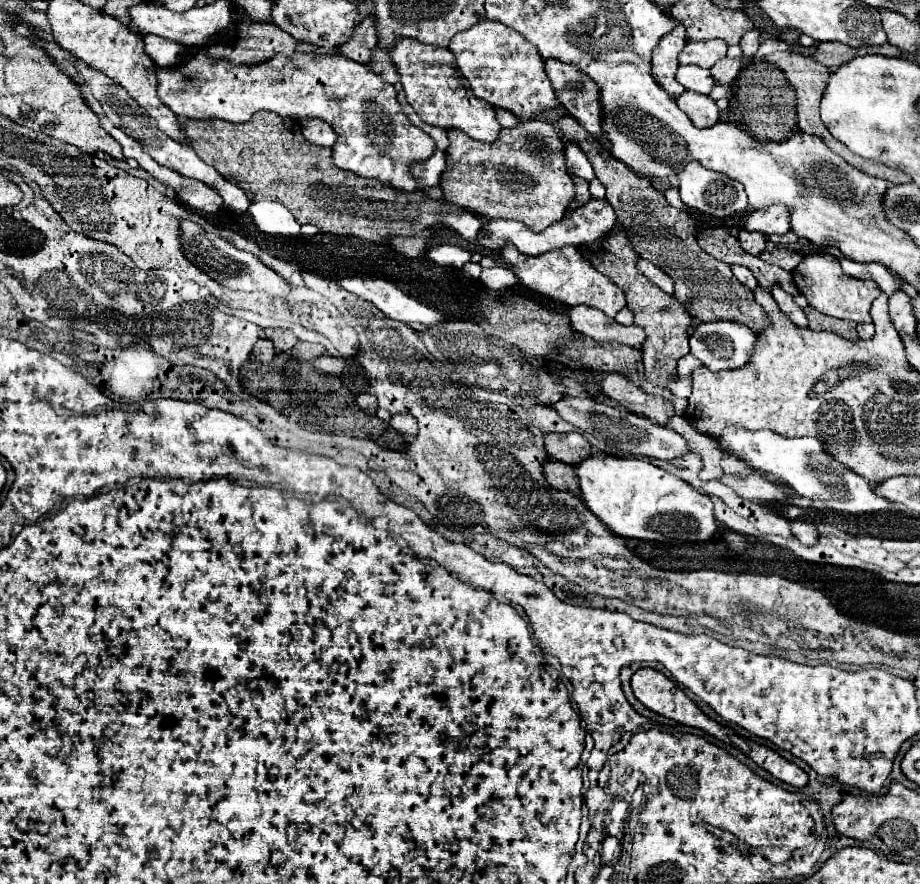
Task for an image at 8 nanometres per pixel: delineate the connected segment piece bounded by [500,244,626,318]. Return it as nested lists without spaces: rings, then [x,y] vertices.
[[[504,244],[500,248],[500,252],[502,252],[502,262],[514,270],[518,282],[542,296],[548,296],[566,306],[586,304],[586,306],[602,310],[610,318],[614,318],[616,312],[626,306],[624,292],[620,288],[616,288],[604,274],[600,274],[596,268],[592,268],[592,264],[586,262],[576,248],[564,248],[558,252],[554,250],[554,252],[534,256],[534,258],[520,254],[516,250],[516,246],[512,246],[512,244]]]

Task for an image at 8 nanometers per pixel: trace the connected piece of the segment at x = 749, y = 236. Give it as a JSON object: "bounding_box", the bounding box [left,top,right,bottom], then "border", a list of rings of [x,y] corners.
{"bounding_box":[738,230,766,256],"border":[[[740,230],[738,240],[740,240],[740,246],[742,246],[748,254],[752,254],[752,256],[760,256],[760,254],[764,252],[764,248],[766,248],[766,236],[764,236],[764,234]]]}

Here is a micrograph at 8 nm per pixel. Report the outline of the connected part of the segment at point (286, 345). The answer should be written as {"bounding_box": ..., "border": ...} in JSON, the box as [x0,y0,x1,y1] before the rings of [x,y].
{"bounding_box":[266,328,296,352],"border":[[[266,328],[266,338],[274,342],[276,352],[286,352],[296,344],[296,336],[290,330],[282,330],[282,328]]]}

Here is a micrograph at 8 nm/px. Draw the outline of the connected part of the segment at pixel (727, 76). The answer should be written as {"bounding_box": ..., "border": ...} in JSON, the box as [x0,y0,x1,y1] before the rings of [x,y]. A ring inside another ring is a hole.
{"bounding_box":[710,58,742,84],"border":[[[722,58],[720,62],[716,62],[712,68],[710,68],[710,74],[712,78],[718,82],[718,84],[730,84],[736,74],[740,72],[742,68],[742,62],[740,60],[730,60],[730,58]]]}

